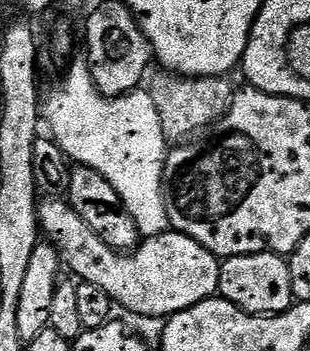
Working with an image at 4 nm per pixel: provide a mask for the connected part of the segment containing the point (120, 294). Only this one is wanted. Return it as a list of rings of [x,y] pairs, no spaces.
[[[66,200],[40,201],[39,224],[42,233],[52,238],[48,239],[58,250],[62,265],[66,269],[68,266],[79,282],[97,284],[97,288],[109,292],[112,303],[120,302],[143,318],[166,320],[219,294],[220,259],[174,228],[166,234],[143,238],[130,252],[117,252],[95,235]]]

